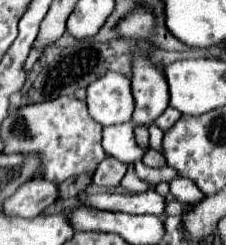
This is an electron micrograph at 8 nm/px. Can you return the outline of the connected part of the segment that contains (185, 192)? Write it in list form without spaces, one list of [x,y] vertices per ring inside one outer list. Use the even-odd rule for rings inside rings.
[[[181,176],[169,182],[169,189],[175,200],[179,200],[181,204],[195,204],[205,198],[205,194],[201,194],[201,190],[193,186],[192,180]]]

